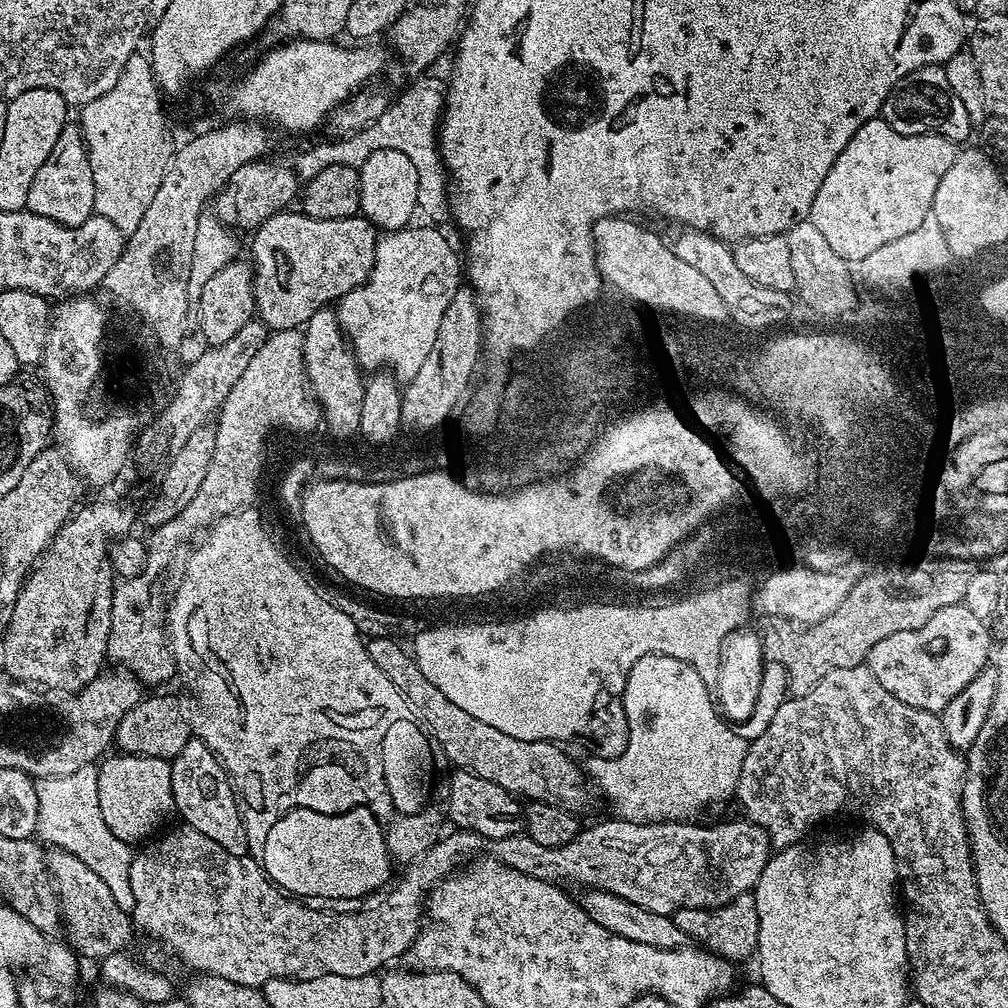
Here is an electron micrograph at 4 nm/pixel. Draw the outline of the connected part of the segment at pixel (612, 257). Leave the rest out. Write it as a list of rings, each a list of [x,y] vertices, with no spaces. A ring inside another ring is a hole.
[[[602,222],[598,226],[598,246],[600,246],[600,260],[602,260],[599,265],[600,275],[607,283],[609,281],[622,296],[630,292],[632,296],[658,304],[658,306],[668,306],[668,308],[678,308],[682,312],[698,314],[698,322],[716,323],[716,314],[720,314],[722,298],[719,297],[710,280],[704,280],[696,270],[676,260],[668,250],[664,250],[656,242],[652,234],[642,232],[624,222]]]

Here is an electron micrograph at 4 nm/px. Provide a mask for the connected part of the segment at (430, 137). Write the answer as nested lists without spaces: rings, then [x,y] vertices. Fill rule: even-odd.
[[[420,74],[416,80],[397,100],[389,103],[388,109],[370,126],[366,126],[357,132],[351,132],[349,136],[328,138],[325,144],[316,144],[308,148],[294,161],[294,169],[301,181],[307,182],[322,174],[326,166],[350,166],[357,170],[364,165],[366,158],[374,154],[374,150],[402,150],[410,162],[414,162],[414,170],[418,170],[418,182],[420,183],[421,213],[429,216],[429,221],[440,222],[443,216],[450,212],[450,181],[448,170],[444,166],[444,160],[440,156],[440,142],[438,129],[442,123],[444,106],[446,103],[446,84],[442,79],[433,74]]]

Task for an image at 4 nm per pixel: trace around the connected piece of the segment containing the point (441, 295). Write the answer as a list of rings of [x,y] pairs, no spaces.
[[[416,227],[392,230],[383,235],[376,244],[376,257],[368,281],[347,292],[338,302],[340,326],[356,355],[356,363],[364,370],[394,370],[396,379],[401,382],[412,380],[414,374],[422,370],[422,362],[426,362],[430,350],[434,350],[442,314],[446,314],[454,294],[462,287],[462,260],[456,257],[451,242],[436,229],[439,227]]]

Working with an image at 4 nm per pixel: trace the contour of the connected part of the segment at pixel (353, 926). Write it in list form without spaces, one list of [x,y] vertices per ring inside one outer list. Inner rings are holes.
[[[611,818],[612,820],[604,820],[601,824],[596,824],[593,828],[585,827],[577,836],[572,839],[566,846],[558,846],[551,848],[550,846],[542,846],[539,842],[534,842],[534,838],[530,838],[526,834],[517,834],[514,836],[507,836],[501,840],[485,840],[484,837],[474,834],[473,832],[461,832],[459,830],[452,830],[452,833],[441,835],[440,839],[425,850],[421,856],[415,860],[407,861],[404,873],[400,876],[400,881],[396,885],[393,883],[379,897],[381,898],[377,904],[372,904],[369,908],[364,908],[361,912],[319,912],[316,908],[307,908],[307,903],[301,902],[296,898],[289,898],[281,889],[277,888],[271,880],[268,879],[268,873],[260,867],[259,861],[252,859],[249,855],[235,856],[226,850],[222,850],[222,846],[218,846],[218,842],[210,842],[210,838],[206,838],[206,834],[198,834],[198,830],[194,830],[186,823],[181,823],[180,828],[172,828],[165,834],[161,840],[153,839],[151,842],[145,843],[132,857],[132,865],[130,866],[130,890],[134,890],[134,906],[131,910],[131,917],[134,921],[135,927],[140,928],[144,932],[149,932],[156,940],[161,940],[164,944],[169,944],[186,963],[193,969],[191,970],[196,974],[207,974],[209,976],[221,976],[222,978],[230,978],[230,982],[238,982],[242,986],[250,986],[251,988],[260,988],[268,980],[274,978],[282,978],[283,980],[309,980],[310,978],[322,978],[326,974],[342,974],[343,976],[370,976],[379,973],[391,960],[399,961],[404,953],[411,948],[412,943],[416,941],[416,935],[420,933],[422,927],[422,913],[426,908],[426,901],[429,892],[444,880],[446,877],[451,876],[453,872],[457,871],[469,858],[475,858],[481,853],[485,852],[487,855],[492,856],[495,860],[501,860],[506,866],[510,866],[514,870],[518,870],[527,876],[533,876],[539,880],[546,880],[549,882],[561,882],[560,880],[572,879],[574,883],[581,884],[581,889],[591,890],[594,888],[601,888],[604,892],[624,898],[626,902],[634,902],[634,906],[642,906],[642,910],[654,910],[654,914],[662,914],[663,916],[671,916],[672,913],[679,910],[679,908],[717,908],[723,904],[728,904],[734,898],[738,898],[742,894],[752,892],[755,889],[758,878],[762,874],[762,870],[766,866],[770,855],[770,845],[768,843],[768,836],[756,824],[749,822],[747,819],[739,818],[740,820],[732,820],[729,824],[712,824],[709,828],[699,828],[696,822],[665,822],[663,824],[635,824],[629,820],[621,820],[619,818]]]

